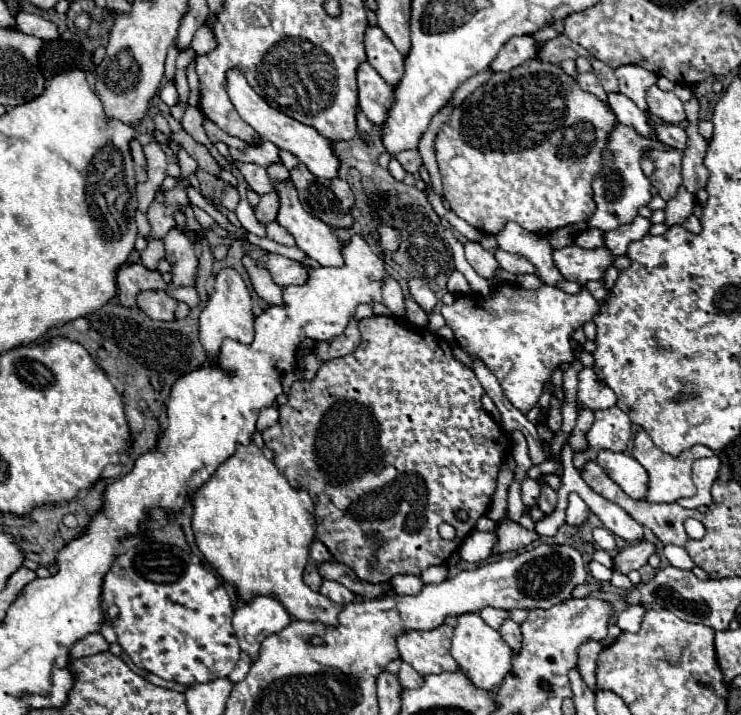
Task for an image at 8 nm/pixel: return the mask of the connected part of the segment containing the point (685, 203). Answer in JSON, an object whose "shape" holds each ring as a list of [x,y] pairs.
{"shape":[[[683,185],[677,189],[675,197],[671,197],[667,201],[667,207],[665,207],[665,225],[681,225],[693,211],[693,205],[695,205],[695,195],[689,193]]]}

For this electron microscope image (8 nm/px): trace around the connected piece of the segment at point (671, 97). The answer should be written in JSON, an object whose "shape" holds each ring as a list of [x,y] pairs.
{"shape":[[[657,85],[647,89],[647,109],[653,117],[665,123],[685,121],[685,109],[673,91],[661,91]]]}

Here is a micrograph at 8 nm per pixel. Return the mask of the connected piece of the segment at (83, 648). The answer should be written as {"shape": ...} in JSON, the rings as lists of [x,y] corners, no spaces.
{"shape":[[[91,633],[73,647],[71,657],[79,659],[85,655],[97,655],[97,653],[105,653],[105,651],[109,651],[109,643],[105,641],[105,637],[101,633]]]}

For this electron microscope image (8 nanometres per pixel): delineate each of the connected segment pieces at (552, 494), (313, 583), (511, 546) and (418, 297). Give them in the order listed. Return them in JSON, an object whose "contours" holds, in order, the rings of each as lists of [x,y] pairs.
{"contours":[[[[539,475],[537,479],[541,483],[541,495],[539,495],[539,501],[537,505],[541,507],[541,511],[545,515],[551,515],[555,511],[555,505],[557,505],[557,491],[551,489],[547,483],[545,483],[545,475]]],[[[309,559],[309,563],[307,563],[307,567],[305,567],[305,573],[303,573],[303,581],[305,581],[305,585],[309,585],[313,591],[319,591],[319,587],[321,587],[321,575],[317,573],[317,563],[313,561],[313,559]]],[[[501,521],[499,529],[497,529],[497,545],[493,549],[493,553],[509,553],[509,551],[521,551],[527,545],[531,545],[535,539],[539,539],[539,535],[535,531],[525,531],[523,527],[519,527],[513,521]]],[[[415,277],[413,281],[407,281],[407,287],[409,287],[411,297],[423,307],[423,311],[433,311],[437,299],[435,299],[435,293],[427,287],[425,281],[421,281],[421,279]]]]}

